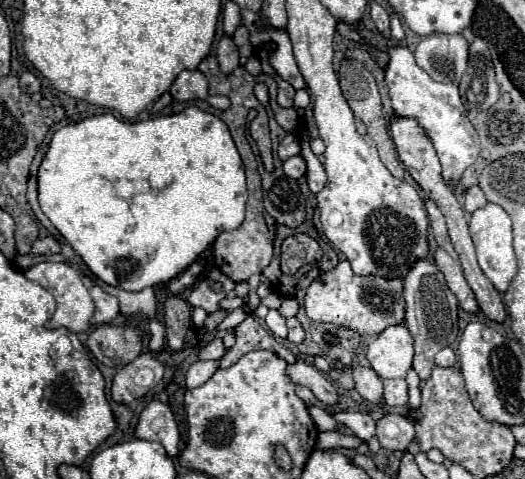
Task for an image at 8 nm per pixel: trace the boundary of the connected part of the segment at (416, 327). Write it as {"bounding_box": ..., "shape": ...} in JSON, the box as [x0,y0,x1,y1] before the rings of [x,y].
{"bounding_box":[403,259,459,381],"shape":[[[417,259],[409,273],[403,279],[405,287],[405,325],[409,333],[413,335],[415,345],[415,359],[413,369],[421,377],[421,381],[427,381],[431,377],[431,369],[435,367],[435,355],[439,349],[449,347],[459,333],[457,327],[457,297],[447,289],[443,273],[429,263],[427,259]]]}

